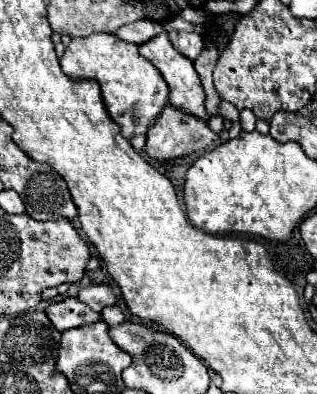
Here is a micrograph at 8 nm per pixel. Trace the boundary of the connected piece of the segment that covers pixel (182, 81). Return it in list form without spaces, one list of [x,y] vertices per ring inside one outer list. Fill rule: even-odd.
[[[160,32],[158,36],[150,38],[148,42],[140,44],[140,54],[144,58],[148,58],[158,70],[160,74],[164,76],[164,80],[168,82],[168,88],[170,88],[170,104],[192,114],[192,116],[198,116],[202,120],[208,120],[210,116],[206,114],[204,110],[204,92],[202,92],[202,86],[200,86],[200,76],[194,72],[194,64],[192,60],[188,60],[186,56],[182,56],[170,42],[168,38],[168,32]]]

